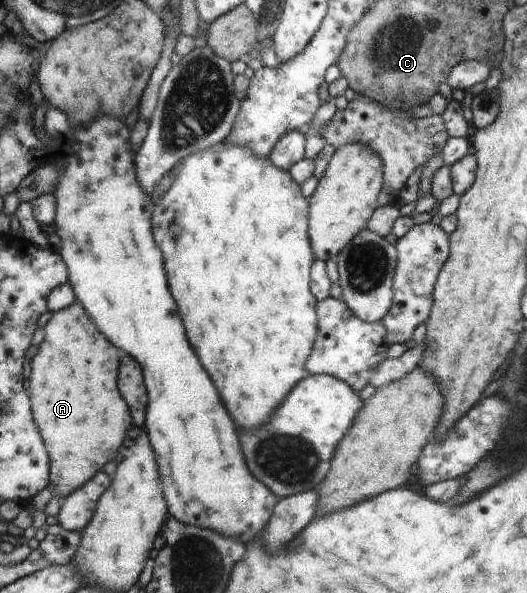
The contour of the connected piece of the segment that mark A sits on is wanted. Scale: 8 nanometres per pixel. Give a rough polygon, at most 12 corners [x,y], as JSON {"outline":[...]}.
{"outline":[[80,302],[32,359],[52,492],[90,482],[132,417]]}

